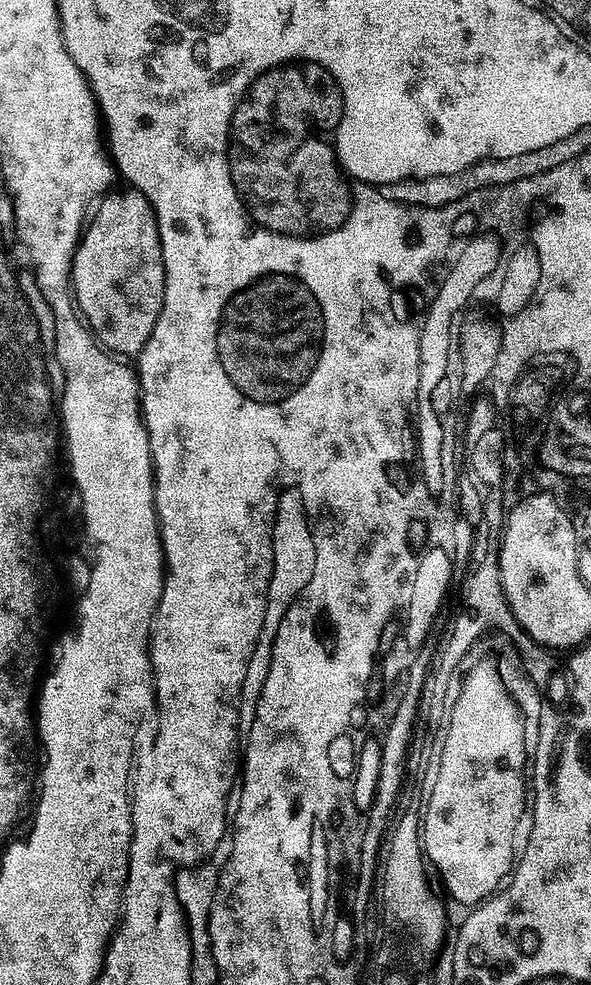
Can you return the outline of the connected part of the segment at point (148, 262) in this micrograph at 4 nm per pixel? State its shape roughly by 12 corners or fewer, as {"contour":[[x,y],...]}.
{"contour":[[133,188],[99,201],[70,288],[96,342],[137,357],[160,317],[157,218]]}

